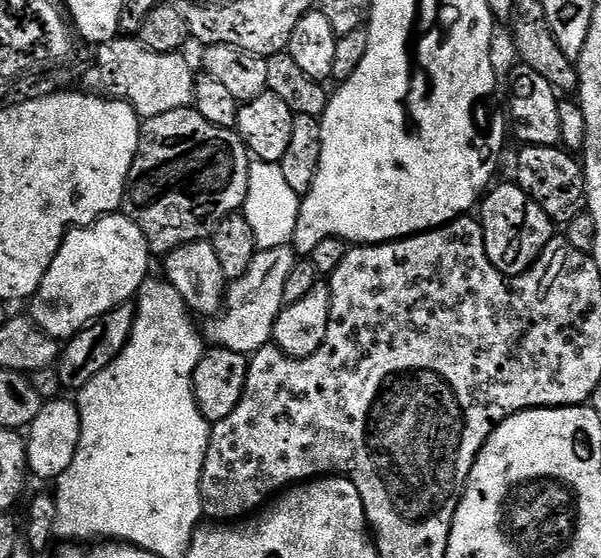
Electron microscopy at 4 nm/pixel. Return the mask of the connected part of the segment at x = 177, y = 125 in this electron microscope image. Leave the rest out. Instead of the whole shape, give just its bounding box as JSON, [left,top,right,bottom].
[121,108,252,254]

